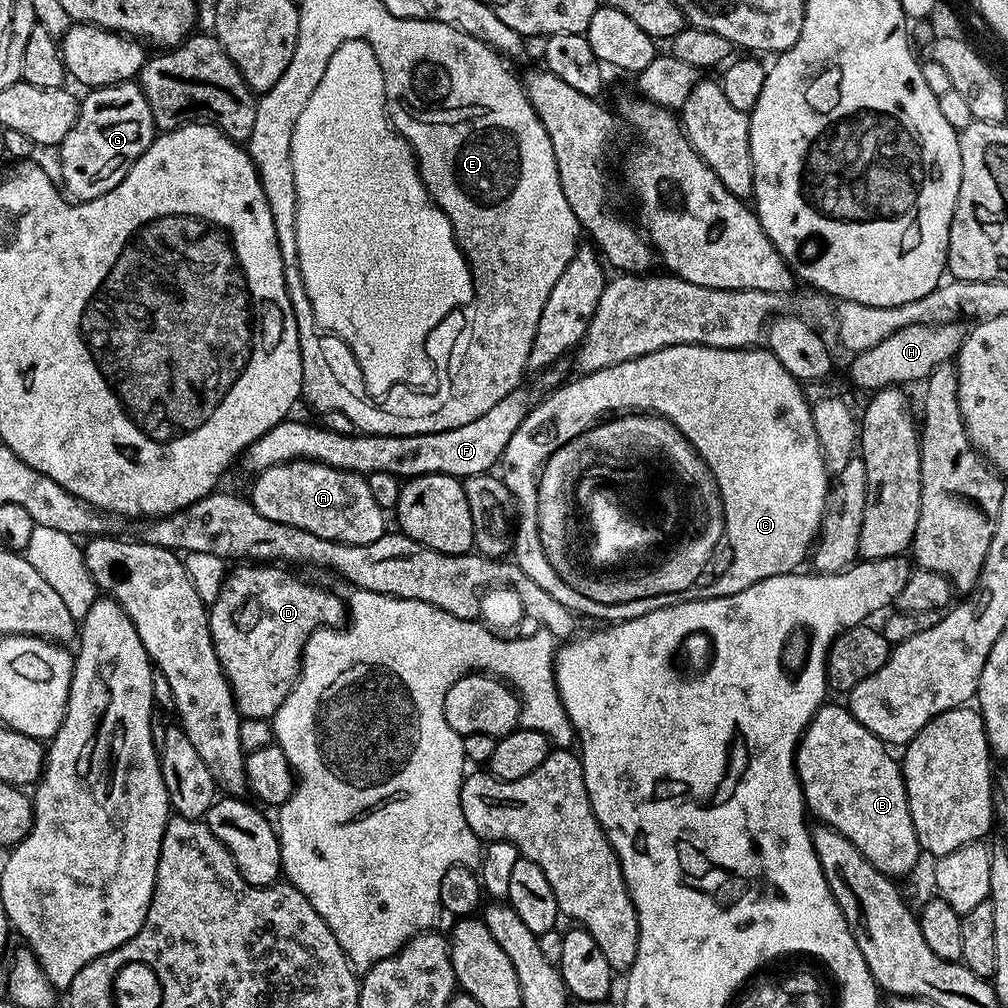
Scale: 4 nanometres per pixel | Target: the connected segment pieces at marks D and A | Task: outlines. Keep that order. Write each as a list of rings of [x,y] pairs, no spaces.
[[[240,566],[225,575],[224,585],[218,598],[211,601],[208,625],[218,654],[218,662],[232,687],[232,697],[236,700],[236,709],[245,721],[271,721],[282,702],[296,685],[300,677],[300,662],[304,658],[304,647],[314,633],[321,628],[340,628],[346,620],[346,604],[332,592],[324,588],[315,588],[280,566]]]
[[[291,460],[270,466],[253,480],[250,499],[254,510],[262,518],[270,518],[270,522],[310,530],[318,538],[343,544],[374,542],[386,534],[385,509],[374,502],[374,494],[370,494],[370,486],[361,473],[319,464],[317,460]]]

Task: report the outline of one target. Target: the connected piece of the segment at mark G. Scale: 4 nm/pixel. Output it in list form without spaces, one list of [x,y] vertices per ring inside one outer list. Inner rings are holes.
[[[124,80],[120,84],[107,84],[105,88],[93,88],[88,97],[79,101],[80,109],[74,126],[70,126],[70,134],[58,146],[60,152],[60,176],[64,179],[63,187],[68,187],[67,195],[77,201],[93,200],[118,186],[122,178],[134,166],[137,158],[152,145],[158,129],[150,114],[150,102],[146,102],[146,94],[136,80]]]

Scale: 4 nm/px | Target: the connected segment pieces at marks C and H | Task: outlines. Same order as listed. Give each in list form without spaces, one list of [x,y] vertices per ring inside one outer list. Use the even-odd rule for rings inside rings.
[[[679,344],[666,346],[654,354],[646,354],[642,358],[622,362],[618,366],[580,374],[577,377],[577,380],[569,379],[545,395],[522,422],[522,426],[514,430],[514,438],[510,438],[510,443],[504,451],[502,479],[512,491],[514,501],[514,535],[510,540],[510,556],[522,570],[522,574],[526,574],[530,582],[534,582],[534,586],[542,586],[542,590],[546,590],[550,598],[562,602],[562,606],[581,617],[597,616],[598,619],[604,620],[600,622],[642,618],[642,614],[650,614],[650,610],[658,610],[674,602],[674,597],[670,594],[621,604],[593,602],[590,598],[578,594],[574,586],[562,582],[554,566],[546,562],[546,554],[542,554],[542,538],[538,538],[539,474],[550,454],[554,454],[558,446],[566,446],[570,438],[587,432],[597,423],[598,418],[607,417],[609,414],[624,414],[629,410],[640,414],[664,416],[692,443],[694,450],[704,459],[706,466],[712,471],[712,477],[718,482],[718,490],[724,503],[726,548],[728,544],[729,550],[732,551],[732,561],[713,584],[703,585],[703,598],[738,594],[738,590],[746,590],[746,586],[754,586],[754,582],[797,571],[801,567],[800,563],[809,559],[810,549],[817,543],[817,537],[821,533],[830,473],[828,465],[824,462],[818,434],[814,434],[812,404],[804,395],[801,381],[795,380],[790,370],[786,370],[786,366],[782,366],[782,362],[778,362],[778,358],[774,358],[772,352],[760,346],[711,348],[701,344]]]
[[[957,321],[904,327],[895,331],[889,338],[882,338],[878,346],[870,350],[855,353],[851,357],[852,365],[848,368],[848,380],[856,388],[879,390],[905,386],[911,380],[927,381],[928,375],[938,366],[949,363],[960,351],[966,335],[965,327]]]

